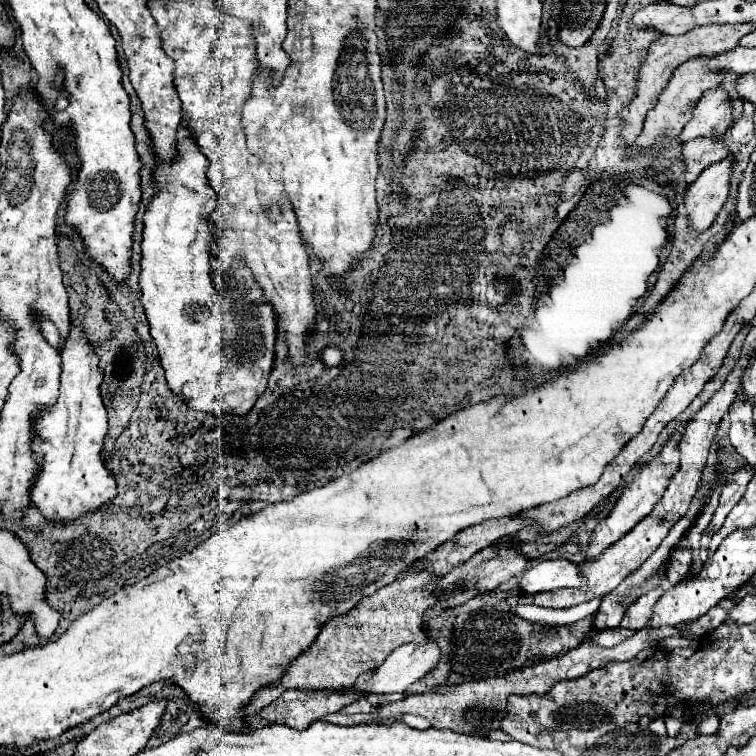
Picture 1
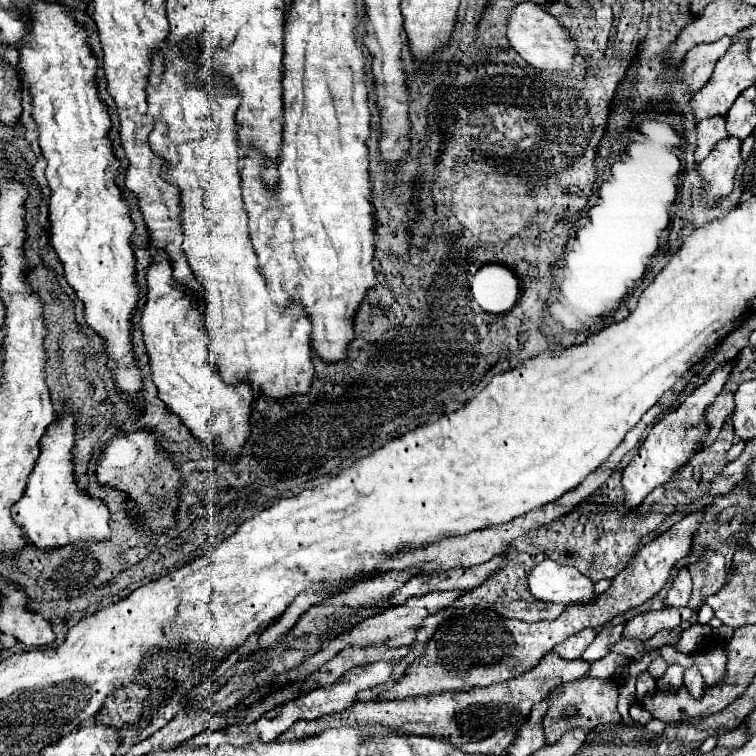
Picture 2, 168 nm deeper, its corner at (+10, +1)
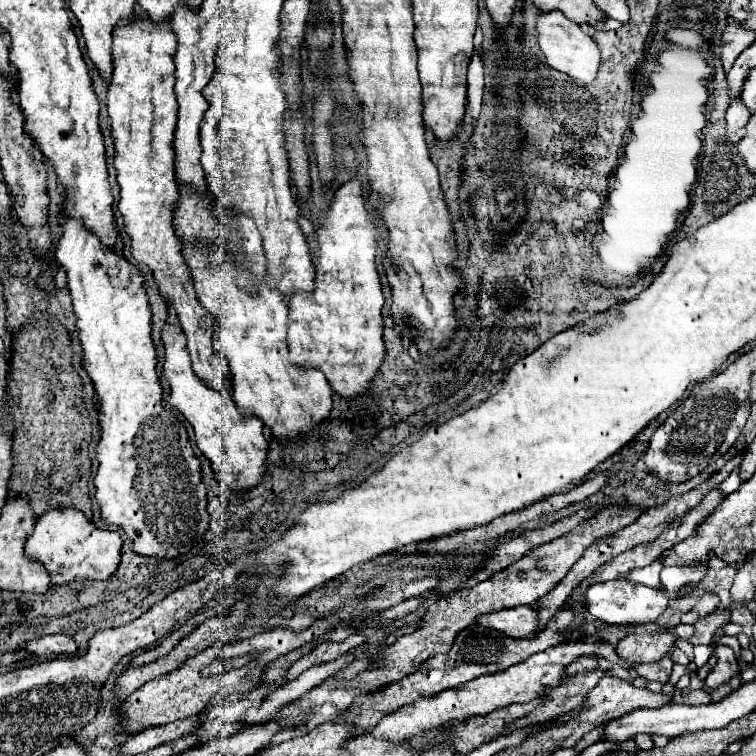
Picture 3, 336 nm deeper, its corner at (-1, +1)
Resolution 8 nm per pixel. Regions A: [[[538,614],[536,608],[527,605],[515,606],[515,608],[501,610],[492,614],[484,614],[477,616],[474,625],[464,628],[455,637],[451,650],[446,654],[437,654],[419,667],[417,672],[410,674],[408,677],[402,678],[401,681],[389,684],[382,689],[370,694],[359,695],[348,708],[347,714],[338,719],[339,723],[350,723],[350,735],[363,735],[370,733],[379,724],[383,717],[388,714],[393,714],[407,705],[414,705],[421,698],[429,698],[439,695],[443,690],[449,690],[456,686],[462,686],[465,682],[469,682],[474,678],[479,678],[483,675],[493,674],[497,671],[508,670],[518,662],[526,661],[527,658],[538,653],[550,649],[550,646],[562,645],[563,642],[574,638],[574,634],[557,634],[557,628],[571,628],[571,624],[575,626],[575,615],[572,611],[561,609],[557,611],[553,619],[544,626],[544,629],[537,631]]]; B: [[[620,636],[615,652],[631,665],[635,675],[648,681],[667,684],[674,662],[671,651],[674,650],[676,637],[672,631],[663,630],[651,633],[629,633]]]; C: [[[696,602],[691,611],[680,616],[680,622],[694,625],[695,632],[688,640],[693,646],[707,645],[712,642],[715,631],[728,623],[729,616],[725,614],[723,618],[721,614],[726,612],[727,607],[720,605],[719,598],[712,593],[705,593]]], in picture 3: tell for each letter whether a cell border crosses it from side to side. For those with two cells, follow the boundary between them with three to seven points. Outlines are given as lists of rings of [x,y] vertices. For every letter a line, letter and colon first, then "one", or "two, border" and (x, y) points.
A: two, border (474, 625), (477, 624), (488, 630), (495, 630), (508, 637), (530, 637), (537, 631)
B: two, border (670, 657), (667, 655), (659, 661), (650, 664), (637, 664), (633, 669)
C: two, border (719, 604), (713, 613), (700, 618), (693, 624)

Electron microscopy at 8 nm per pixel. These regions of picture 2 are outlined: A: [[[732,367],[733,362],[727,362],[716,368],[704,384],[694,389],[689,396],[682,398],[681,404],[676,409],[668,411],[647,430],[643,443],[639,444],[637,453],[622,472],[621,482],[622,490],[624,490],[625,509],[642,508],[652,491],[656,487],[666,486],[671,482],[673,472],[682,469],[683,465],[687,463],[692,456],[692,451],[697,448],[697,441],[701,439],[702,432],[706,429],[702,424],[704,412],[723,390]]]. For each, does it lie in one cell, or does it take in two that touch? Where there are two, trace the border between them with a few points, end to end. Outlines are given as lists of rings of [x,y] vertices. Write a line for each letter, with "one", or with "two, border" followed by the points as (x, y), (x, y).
A: one

